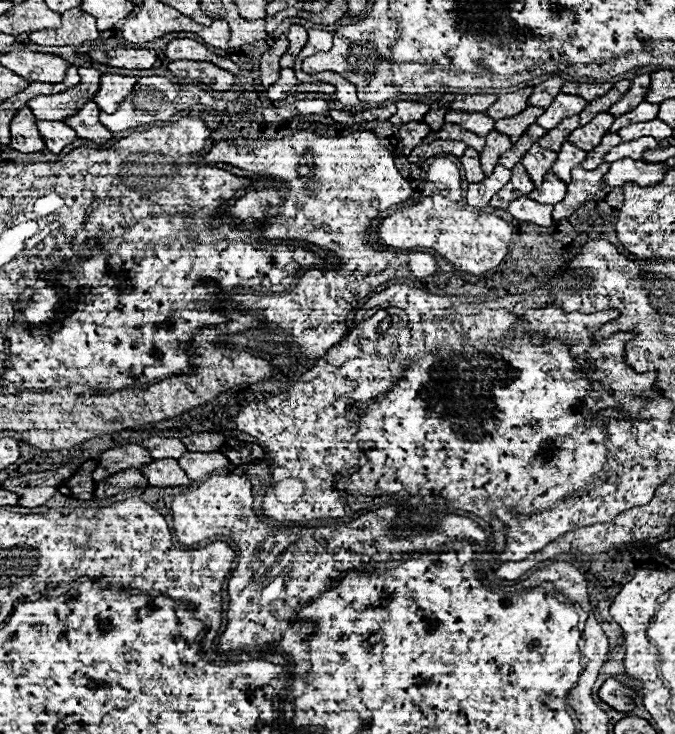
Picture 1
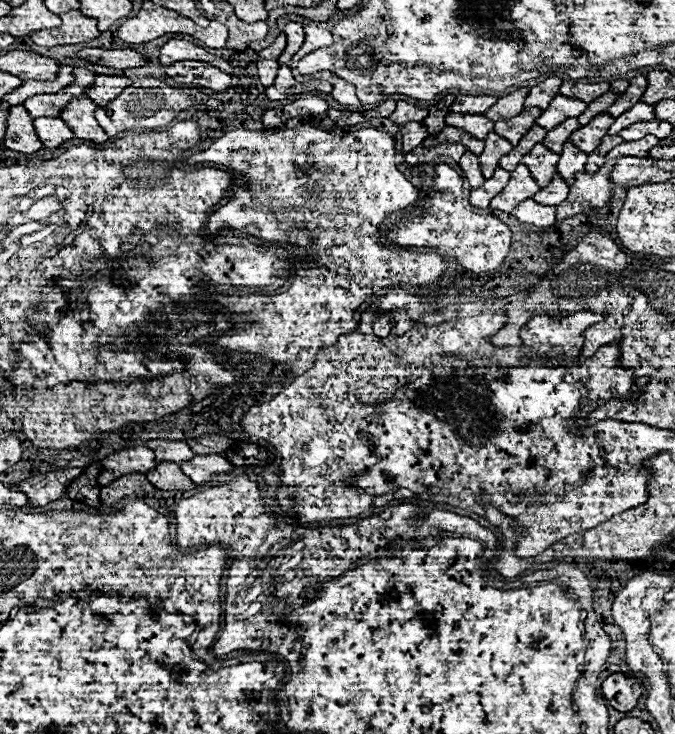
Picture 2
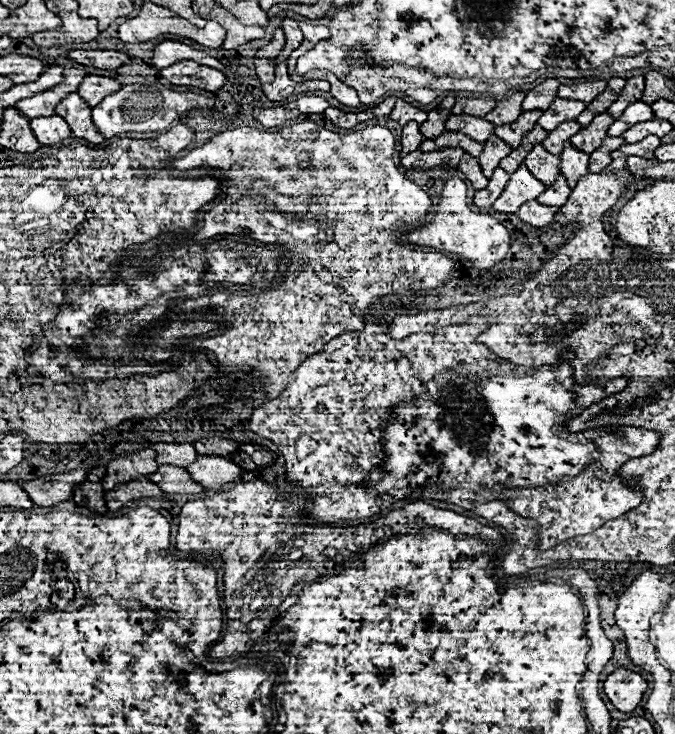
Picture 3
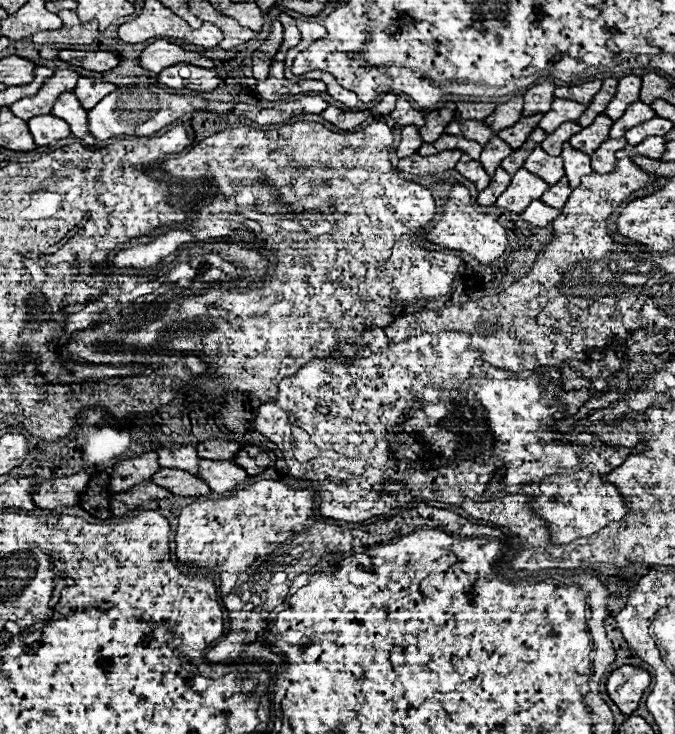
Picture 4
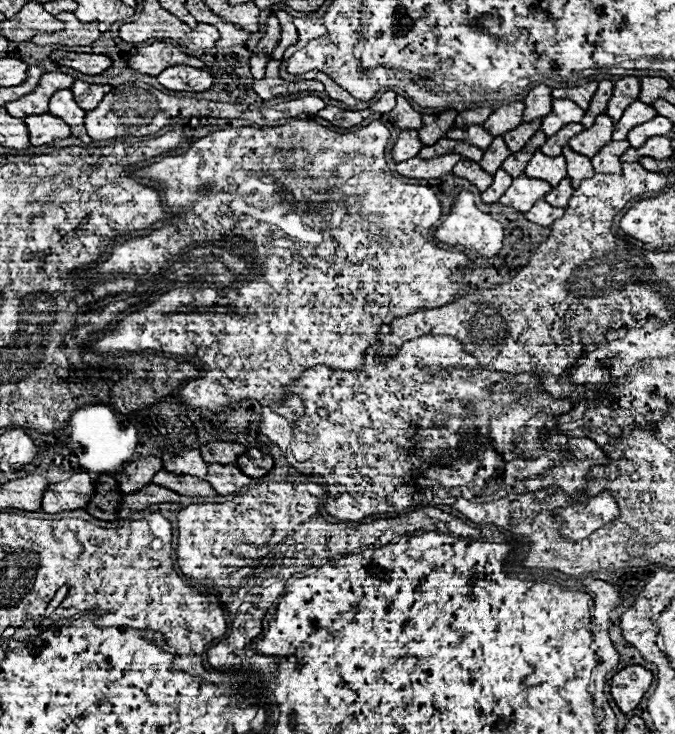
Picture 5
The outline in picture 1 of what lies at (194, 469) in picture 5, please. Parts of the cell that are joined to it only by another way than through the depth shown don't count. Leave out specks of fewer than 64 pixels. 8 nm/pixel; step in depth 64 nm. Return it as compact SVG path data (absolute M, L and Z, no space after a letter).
M148 438L148 440L142 440L140 446L144 446L154 460L162 460L162 458L178 460L184 452L188 452L178 438Z

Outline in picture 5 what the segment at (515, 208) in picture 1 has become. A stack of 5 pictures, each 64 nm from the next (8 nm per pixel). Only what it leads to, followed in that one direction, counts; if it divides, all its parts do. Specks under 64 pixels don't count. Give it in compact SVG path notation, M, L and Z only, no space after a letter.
M538 200L524 216L526 216L526 220L530 220L538 226L550 226L562 214L564 214L564 208L554 208L550 204L546 204L544 200Z

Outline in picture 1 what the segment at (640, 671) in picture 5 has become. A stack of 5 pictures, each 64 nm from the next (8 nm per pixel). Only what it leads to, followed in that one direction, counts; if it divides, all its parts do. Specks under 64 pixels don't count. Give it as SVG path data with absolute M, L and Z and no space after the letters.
M614 678L606 680L602 688L598 690L598 696L602 702L612 706L618 712L632 712L634 710L634 690L622 686Z

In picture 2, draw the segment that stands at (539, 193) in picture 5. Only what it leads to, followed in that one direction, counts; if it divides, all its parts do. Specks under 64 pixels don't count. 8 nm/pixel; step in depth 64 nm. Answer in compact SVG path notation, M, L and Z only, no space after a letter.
M518 164L516 170L510 176L508 186L490 202L492 210L502 210L502 212L512 212L512 208L526 200L532 198L534 192L538 192L538 184L536 180L530 176L530 170L524 164Z

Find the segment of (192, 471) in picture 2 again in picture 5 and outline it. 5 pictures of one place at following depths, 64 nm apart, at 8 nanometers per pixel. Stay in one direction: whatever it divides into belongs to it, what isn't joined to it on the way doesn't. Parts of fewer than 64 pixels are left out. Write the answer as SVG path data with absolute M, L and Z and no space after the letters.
M208 464L206 480L222 496L234 494L242 486L252 484L252 478L246 476L246 474L242 474L242 470L236 464Z

